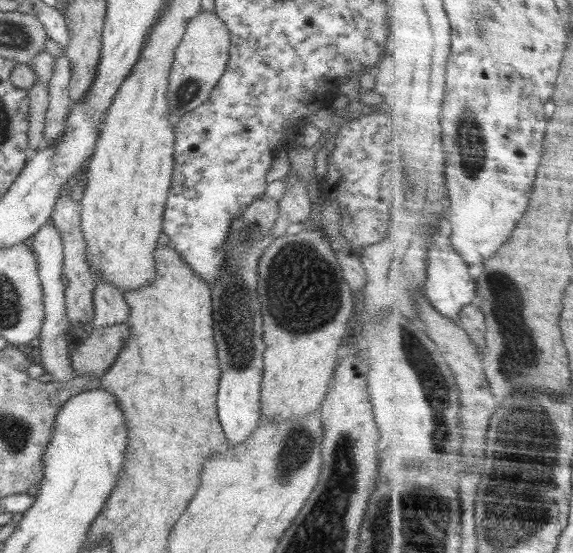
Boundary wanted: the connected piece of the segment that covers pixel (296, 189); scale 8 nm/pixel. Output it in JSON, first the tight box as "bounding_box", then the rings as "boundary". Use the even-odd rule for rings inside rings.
{"bounding_box":[269,179,315,239],"boundary":[[[299,179],[289,188],[286,199],[278,204],[279,217],[275,220],[275,227],[271,229],[269,236],[274,239],[285,234],[285,229],[292,223],[304,223],[304,220],[310,217],[310,213],[315,208],[311,205],[308,193],[302,193],[307,190],[305,183]]]}

